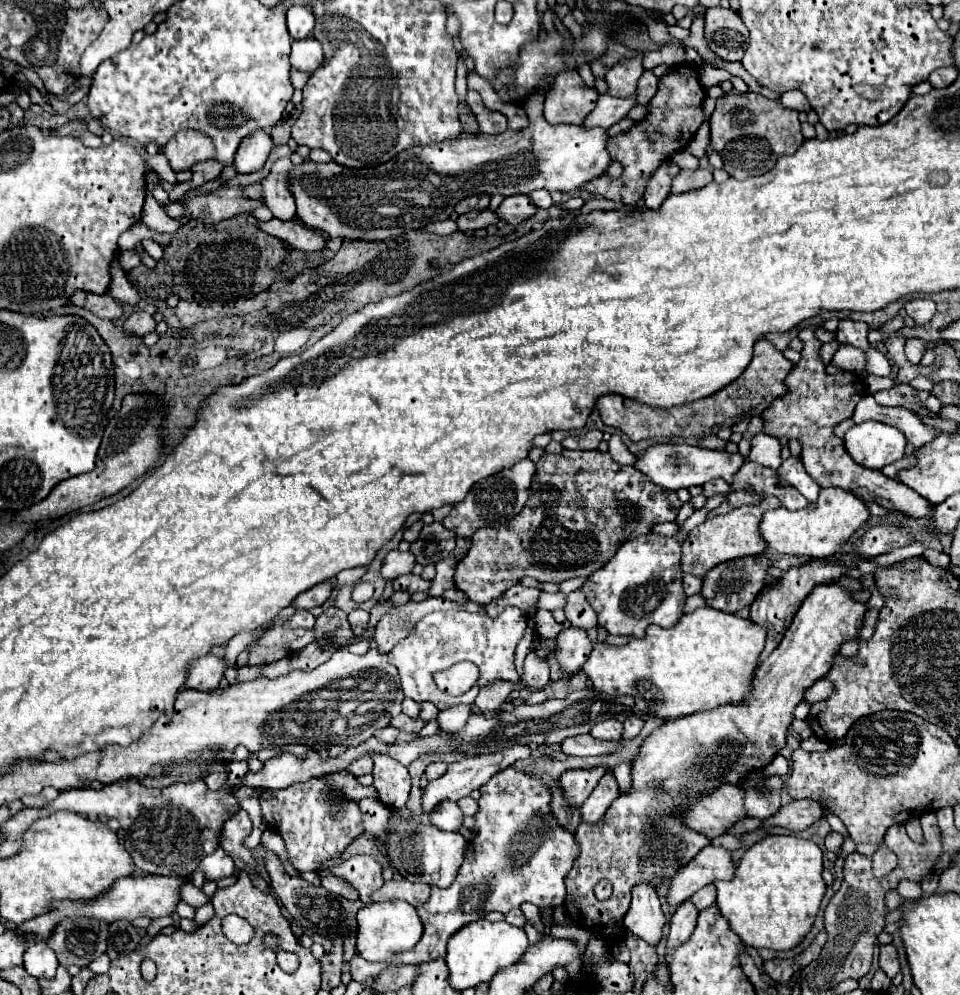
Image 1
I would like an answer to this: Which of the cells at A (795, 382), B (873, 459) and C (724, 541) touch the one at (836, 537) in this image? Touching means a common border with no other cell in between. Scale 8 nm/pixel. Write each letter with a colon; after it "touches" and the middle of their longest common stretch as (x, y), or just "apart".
A: touches (846, 490)
B: apart
C: touches (760, 520)

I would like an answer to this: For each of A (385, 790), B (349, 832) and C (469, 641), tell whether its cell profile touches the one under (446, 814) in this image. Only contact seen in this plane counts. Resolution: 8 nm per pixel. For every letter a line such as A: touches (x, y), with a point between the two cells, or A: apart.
A: apart
B: apart
C: apart

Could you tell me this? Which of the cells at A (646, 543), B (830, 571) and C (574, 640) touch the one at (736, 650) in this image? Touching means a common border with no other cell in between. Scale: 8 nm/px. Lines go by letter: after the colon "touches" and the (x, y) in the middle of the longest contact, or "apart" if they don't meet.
A: touches (659, 625)
B: touches (765, 637)
C: touches (590, 651)

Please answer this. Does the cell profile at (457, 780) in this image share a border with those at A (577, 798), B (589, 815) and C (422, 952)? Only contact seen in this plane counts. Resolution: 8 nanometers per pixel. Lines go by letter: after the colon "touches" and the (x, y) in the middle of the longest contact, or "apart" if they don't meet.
A: apart
B: apart
C: touches (494, 774)

